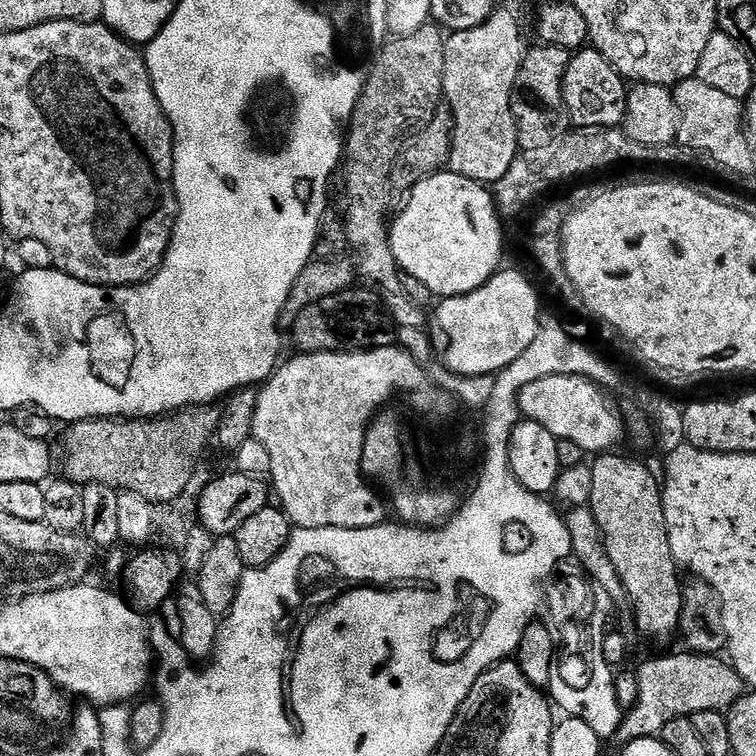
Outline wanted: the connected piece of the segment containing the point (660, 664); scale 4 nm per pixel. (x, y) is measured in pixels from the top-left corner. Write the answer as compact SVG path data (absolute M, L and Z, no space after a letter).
M679 650L673 656L656 656L648 660L636 672L636 701L632 709L623 713L623 720L617 730L614 740L617 745L632 744L635 740L659 737L662 726L666 722L674 722L676 716L691 718L694 714L702 714L702 710L714 710L727 713L728 709L738 702L738 698L745 695L744 679L736 673L735 668L727 659L716 654L693 654L687 650Z

